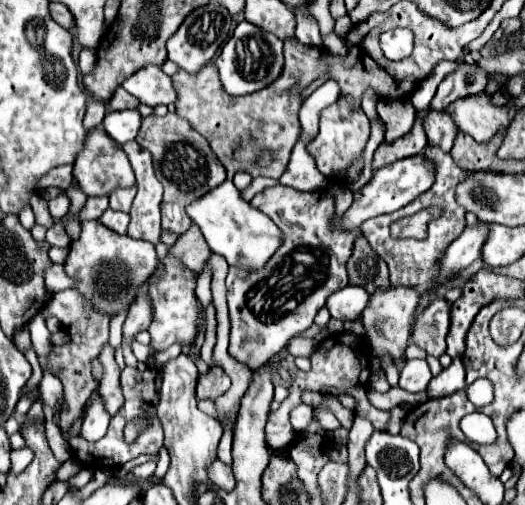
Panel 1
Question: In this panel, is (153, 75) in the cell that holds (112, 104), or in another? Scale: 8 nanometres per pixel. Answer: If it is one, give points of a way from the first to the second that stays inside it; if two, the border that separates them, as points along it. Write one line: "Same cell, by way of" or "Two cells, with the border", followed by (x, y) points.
Two cells, with the border (121, 86), (126, 91), (128, 91), (128, 93), (134, 95), (134, 97), (136, 97), (136, 99), (140, 101), (140, 104)

